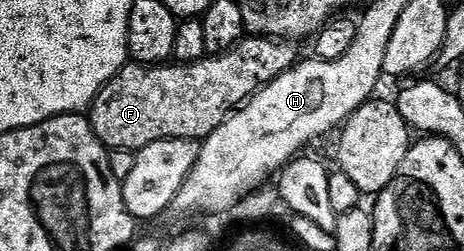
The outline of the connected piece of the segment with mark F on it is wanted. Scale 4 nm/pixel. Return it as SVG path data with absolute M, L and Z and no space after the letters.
M245 36L229 52L182 64L128 64L91 103L93 132L108 151L140 151L162 138L207 138L247 99L297 62L294 41Z

